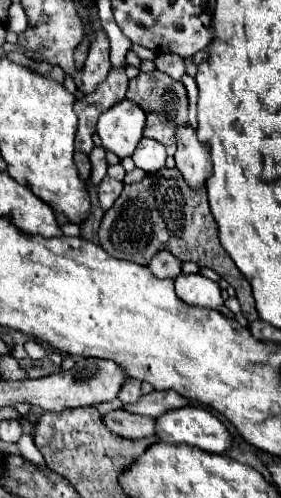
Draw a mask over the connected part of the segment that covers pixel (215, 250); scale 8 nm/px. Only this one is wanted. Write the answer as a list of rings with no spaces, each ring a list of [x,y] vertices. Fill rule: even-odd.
[[[165,167],[157,173],[147,175],[141,183],[125,185],[123,193],[117,197],[117,201],[101,221],[99,243],[111,257],[139,265],[147,265],[157,251],[165,249],[181,261],[195,261],[201,267],[209,267],[235,289],[243,317],[249,323],[259,319],[249,281],[239,273],[239,269],[219,243],[217,225],[211,217],[205,187],[193,193],[179,169]]]

